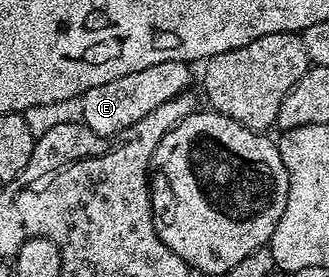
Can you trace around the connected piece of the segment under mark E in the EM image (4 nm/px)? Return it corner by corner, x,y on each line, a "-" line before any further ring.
160,61
160,65
148,65
140,73
128,73
128,77
116,77
116,81
107,81
105,85
92,85
80,96
82,100
81,123
97,135
115,135
128,125
148,117
152,109
172,101
172,97
187,94
190,88
191,64
180,61

